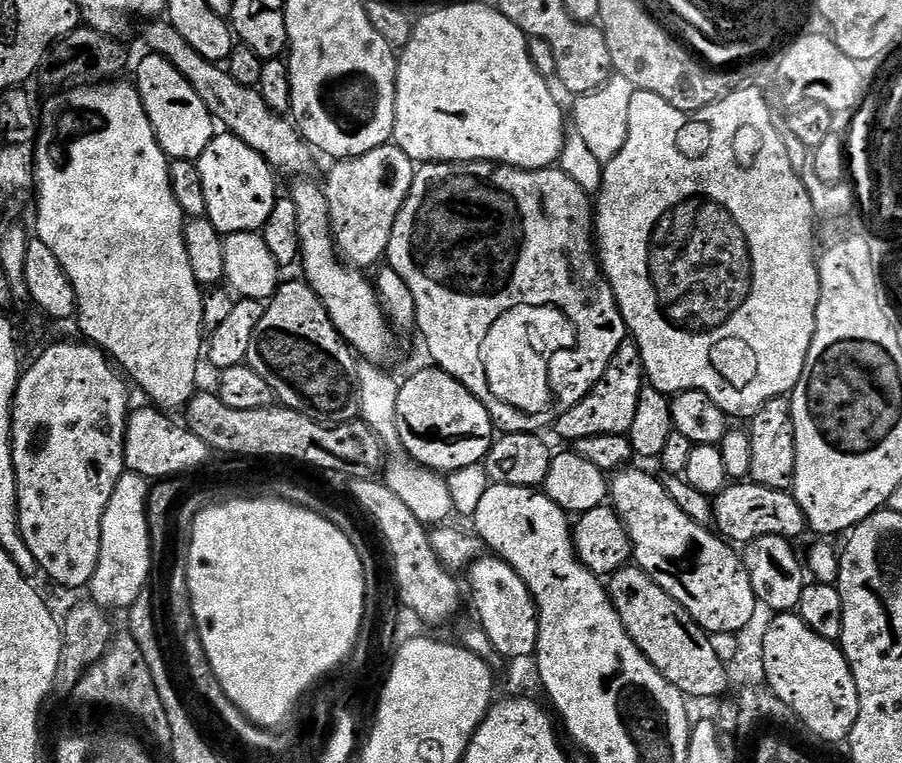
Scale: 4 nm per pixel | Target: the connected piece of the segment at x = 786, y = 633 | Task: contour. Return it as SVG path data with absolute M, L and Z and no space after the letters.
M776 614L762 635L767 687L816 736L836 744L847 741L858 718L858 686L839 643L822 638L796 614Z

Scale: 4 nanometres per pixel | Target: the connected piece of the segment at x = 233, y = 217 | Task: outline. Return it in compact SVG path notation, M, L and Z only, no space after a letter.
M231 134L223 135L213 135L210 146L206 146L198 161L202 190L205 191L206 219L223 237L243 232L260 232L278 199L277 173L265 162L262 154L250 150L246 142Z

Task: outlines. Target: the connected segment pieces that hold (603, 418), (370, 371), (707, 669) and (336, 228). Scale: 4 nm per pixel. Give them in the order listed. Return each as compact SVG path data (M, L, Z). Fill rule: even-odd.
M625 342L614 354L614 358L609 362L608 369L602 374L600 381L585 394L582 402L578 402L570 410L566 410L566 414L556 419L554 431L569 442L598 434L625 435L633 425L638 398L644 387L646 387L646 377L640 351L635 344Z
M361 363L356 370L356 378L360 381L360 415L359 419L370 425L374 434L384 444L384 451L389 457L396 461L389 463L383 469L382 479L385 484L406 502L407 508L414 513L414 518L426 526L443 525L448 515L453 515L450 496L450 486L447 479L439 472L433 472L431 468L422 468L411 459L405 458L406 453L400 435L398 434L398 394L400 393L401 381L395 380L388 372L383 372L383 367ZM400 459L404 460L400 460ZM392 464L392 465L391 465Z
M625 566L610 576L606 587L614 610L618 610L618 618L622 618L622 626L626 626L630 638L638 646L640 653L655 666L658 674L662 674L662 678L666 678L666 682L673 684L679 692L683 692L685 697L693 701L694 699L712 700L715 696L720 698L725 695L723 692L730 688L727 670L725 663L719 660L717 654L714 654L711 635L703 628L699 628L694 618L690 618L688 611L674 598L670 598L670 594L666 594L666 590L658 586L658 582L651 580L638 567Z
M389 142L378 146L378 150L370 150L370 154L362 154L349 160L338 160L331 166L333 168L328 172L328 181L323 181L322 187L328 203L332 239L336 242L337 253L351 267L368 270L371 264L379 265L385 259L394 222L410 194L417 165L396 143Z

